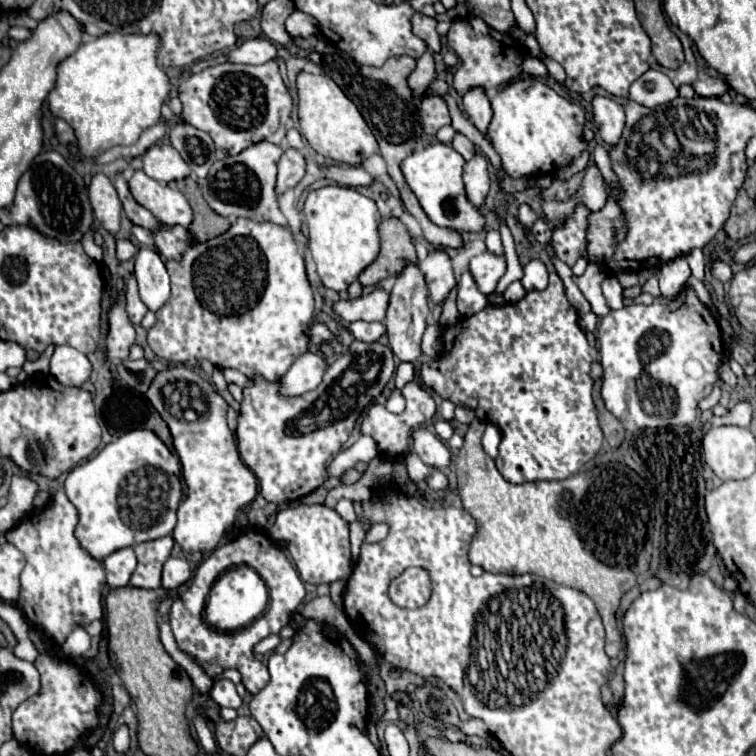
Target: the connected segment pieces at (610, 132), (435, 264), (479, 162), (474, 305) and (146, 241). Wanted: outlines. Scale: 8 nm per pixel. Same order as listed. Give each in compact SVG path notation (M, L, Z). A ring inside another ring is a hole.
M596 96L592 100L592 116L602 142L608 146L618 144L624 130L624 108L610 98Z
M434 250L420 262L420 270L424 272L424 280L428 284L428 300L430 304L444 304L448 292L456 286L450 258L442 250Z
M476 154L470 162L466 162L464 186L466 186L466 196L472 202L472 206L480 208L484 204L484 198L486 198L488 186L490 186L488 160L482 154Z
M468 272L462 274L462 278L458 282L458 312L464 318L468 318L468 316L480 312L486 304L488 304L488 300L484 294L478 292L478 286L472 280L472 276Z
M132 224L132 234L136 236L136 240L138 240L140 244L144 244L144 246L148 246L148 248L156 250L156 248L154 248L154 244L152 244L152 232L148 232L146 228L140 228L140 226Z

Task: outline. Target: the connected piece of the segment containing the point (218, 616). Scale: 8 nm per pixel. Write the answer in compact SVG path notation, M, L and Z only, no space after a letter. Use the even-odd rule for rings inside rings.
M238 566L223 573L212 587L208 604L204 609L204 620L218 632L236 632L250 626L268 606L268 588L262 578L250 566Z

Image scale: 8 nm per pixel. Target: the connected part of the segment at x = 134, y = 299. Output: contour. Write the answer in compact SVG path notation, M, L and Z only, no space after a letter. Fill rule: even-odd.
M132 272L126 276L126 312L128 312L128 318L132 320L132 324L140 324L140 320L144 318L144 314L148 312L146 304L140 300L138 292L138 284L136 284L136 278L132 276Z

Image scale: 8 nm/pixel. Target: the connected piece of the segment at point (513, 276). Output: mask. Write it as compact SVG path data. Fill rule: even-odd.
M498 216L498 232L502 236L502 246L504 246L504 258L506 258L506 274L500 278L495 292L498 294L504 293L506 288L514 281L521 280L523 276L523 269L518 262L518 254L514 250L514 238L512 238L512 232L506 224L506 220L502 216Z

